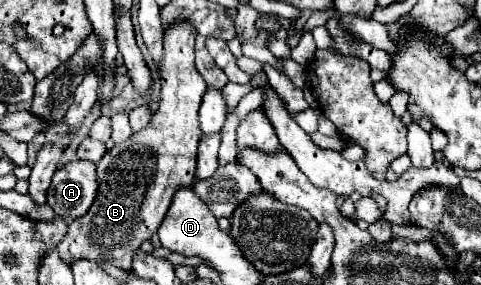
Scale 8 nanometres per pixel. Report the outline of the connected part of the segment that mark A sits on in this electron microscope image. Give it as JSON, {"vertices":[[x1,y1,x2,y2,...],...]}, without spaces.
{"vertices":[[69,161,53,175,47,203,61,217,83,217,95,199,95,163]]}

